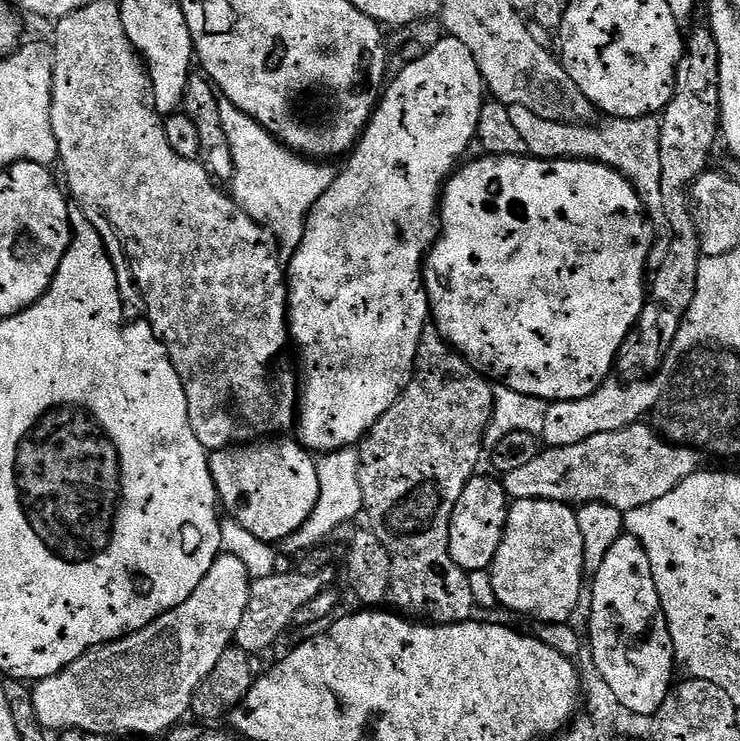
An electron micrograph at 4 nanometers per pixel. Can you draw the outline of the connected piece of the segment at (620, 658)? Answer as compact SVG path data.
M625 534L618 538L618 542L614 542L614 546L610 546L602 566L598 566L598 570L591 577L590 596L591 592L592 609L588 612L586 640L593 647L594 661L600 673L606 678L607 685L614 690L615 697L628 711L633 711L639 716L655 716L674 687L672 675L678 672L678 665L674 654L674 642L670 638L670 626L666 622L666 614L658 598L654 570L638 538Z

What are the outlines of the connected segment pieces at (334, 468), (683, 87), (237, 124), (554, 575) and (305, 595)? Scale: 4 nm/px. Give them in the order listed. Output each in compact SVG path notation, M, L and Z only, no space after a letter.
M355 447L339 448L336 452L325 452L316 460L318 470L318 502L314 510L310 510L310 518L302 522L302 526L293 536L282 541L285 553L304 552L322 540L328 540L335 528L343 523L353 523L364 511L362 498L362 482L360 481L360 454Z
M707 26L687 33L686 47L676 71L674 94L664 107L659 122L662 198L666 206L666 222L670 222L670 250L662 266L654 269L642 314L616 356L615 371L628 382L646 380L661 371L664 352L666 356L671 349L672 337L676 335L690 302L694 302L694 290L698 286L698 266L702 253L689 189L700 175L709 171L708 159L716 148L716 140L718 144L720 131L718 42L714 42L714 34Z
M221 99L220 109L222 110L222 130L226 130L226 142L230 142L230 154L234 158L234 170L230 181L230 192L241 210L247 216L254 218L254 222L261 224L270 235L276 237L276 243L284 254L291 254L300 245L304 233L304 221L308 219L308 212L330 190L337 174L331 163L317 162L312 158L305 158L298 152L275 140L271 134L262 127L254 118L250 118L234 102Z
M517 500L509 507L508 521L498 546L490 573L496 603L500 608L509 608L520 616L529 616L532 622L541 624L567 624L572 620L580 595L586 592L586 573L584 570L584 547L582 530L578 530L578 518L567 504L549 500Z
M328 568L313 576L291 570L288 573L274 572L270 577L253 579L250 602L246 602L246 614L242 614L242 622L236 631L235 647L249 654L266 651L288 627L293 627L298 610L302 610L306 602L318 598L320 592L332 587L332 572Z

